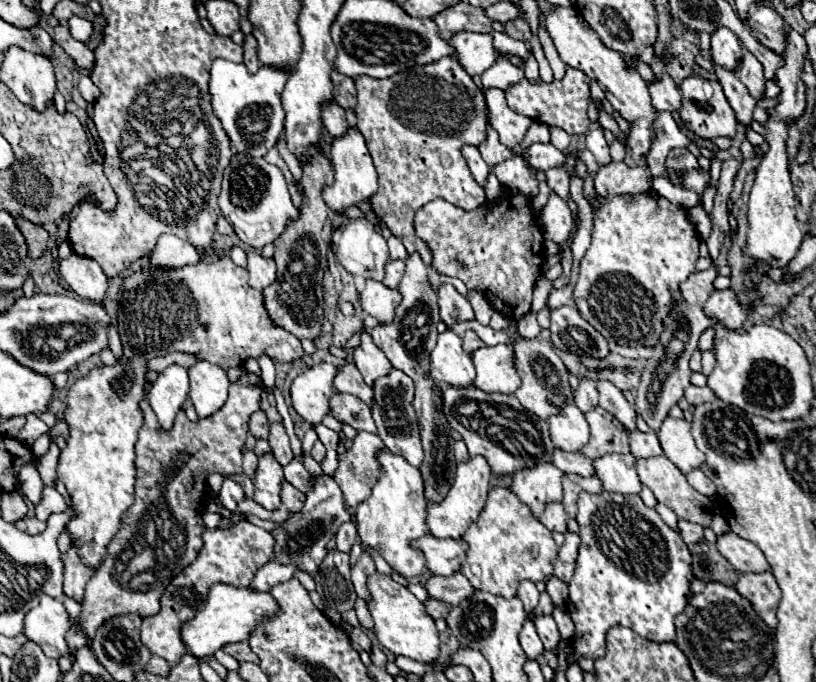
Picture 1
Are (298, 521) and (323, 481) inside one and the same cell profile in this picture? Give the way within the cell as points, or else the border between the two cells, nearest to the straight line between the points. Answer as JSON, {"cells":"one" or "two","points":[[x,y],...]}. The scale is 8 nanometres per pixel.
{"cells":"one","points":[[312,501]]}

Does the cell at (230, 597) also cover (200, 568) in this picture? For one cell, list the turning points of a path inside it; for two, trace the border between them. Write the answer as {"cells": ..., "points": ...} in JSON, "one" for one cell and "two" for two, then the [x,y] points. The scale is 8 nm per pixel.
{"cells":"two","points":[[193,616],[204,607],[208,592],[214,584],[222,583],[228,586],[235,586],[236,588],[248,587]]}

